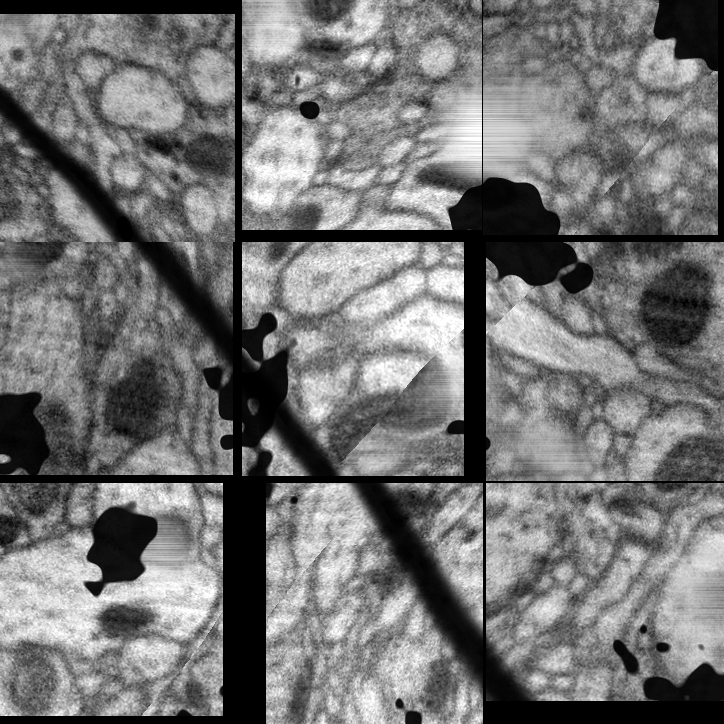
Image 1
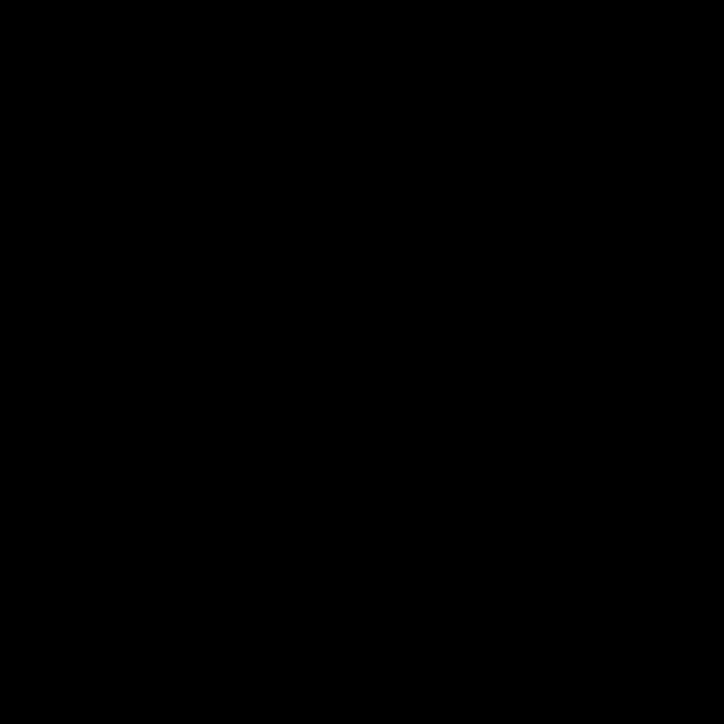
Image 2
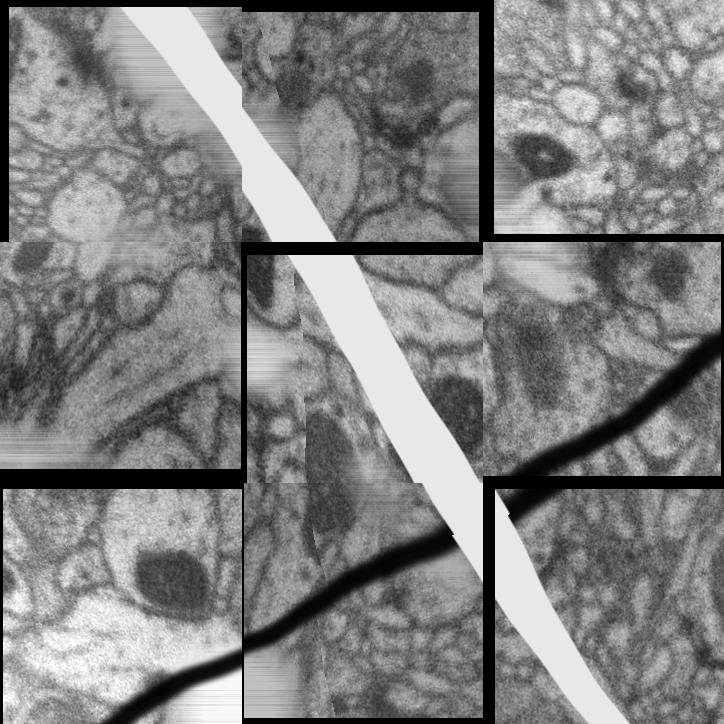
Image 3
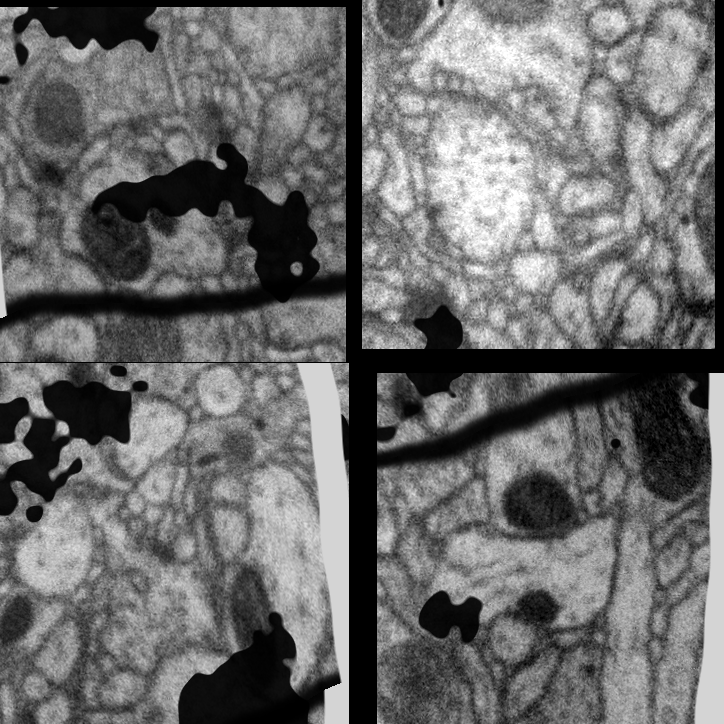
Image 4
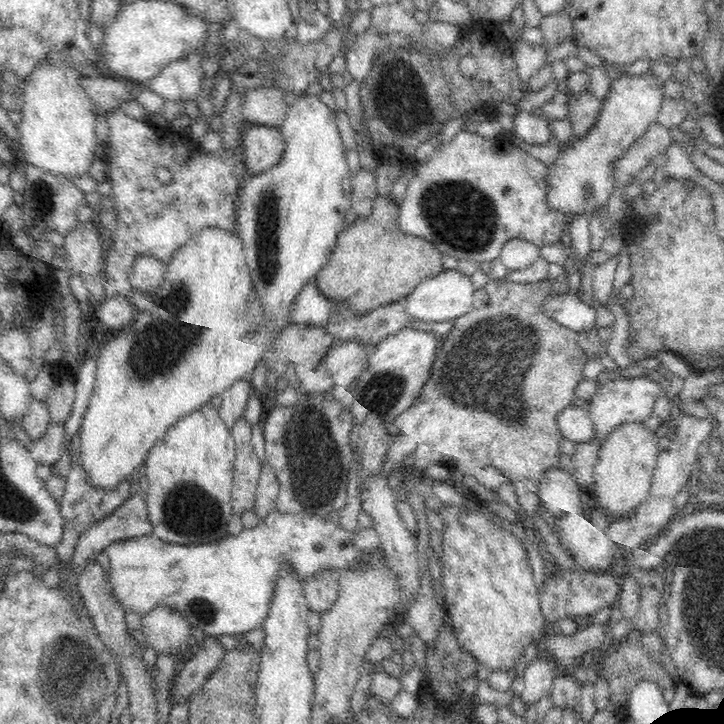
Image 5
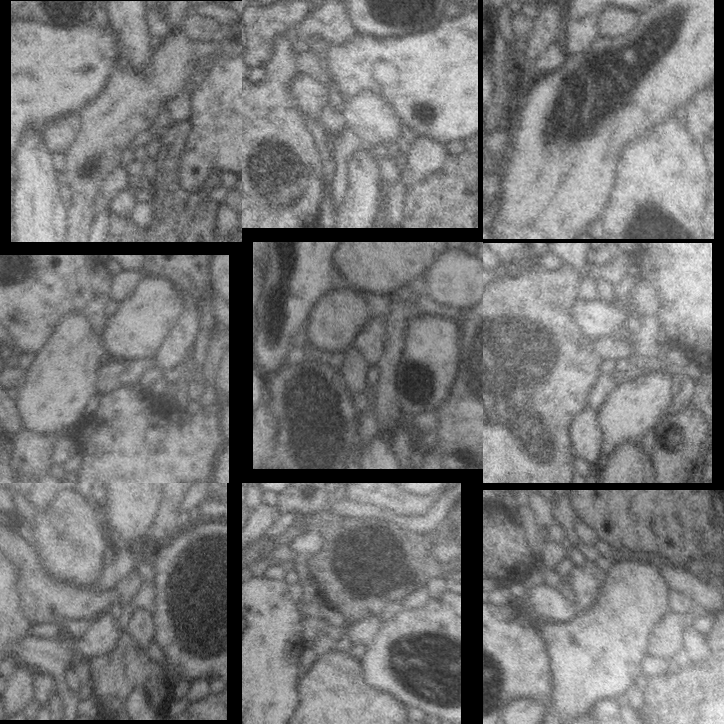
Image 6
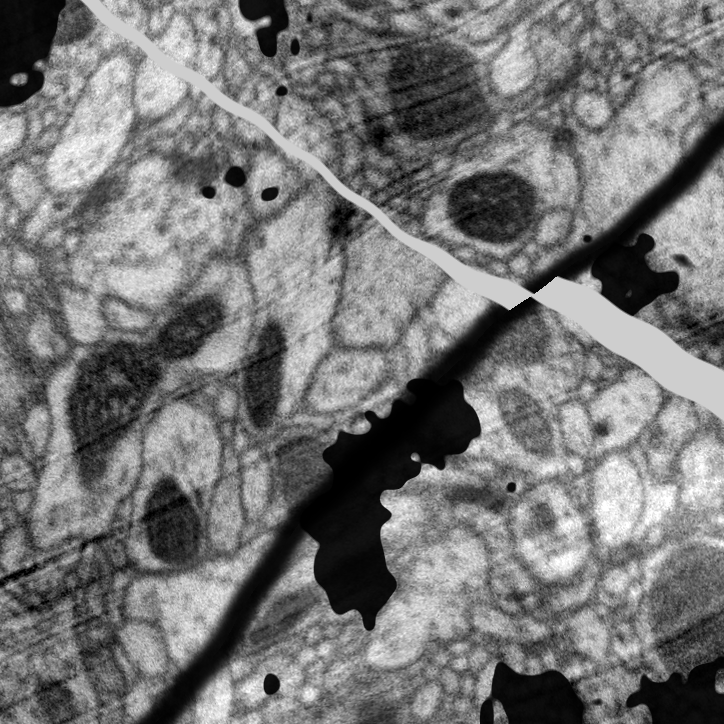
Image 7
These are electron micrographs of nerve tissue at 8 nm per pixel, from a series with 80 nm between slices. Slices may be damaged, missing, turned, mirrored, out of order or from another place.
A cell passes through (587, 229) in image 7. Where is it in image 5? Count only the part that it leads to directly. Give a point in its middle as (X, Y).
(582, 180)

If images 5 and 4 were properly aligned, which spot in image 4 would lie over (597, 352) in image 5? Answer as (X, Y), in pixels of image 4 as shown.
(244, 342)

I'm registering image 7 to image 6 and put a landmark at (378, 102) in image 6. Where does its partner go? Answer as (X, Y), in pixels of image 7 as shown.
(149, 643)

